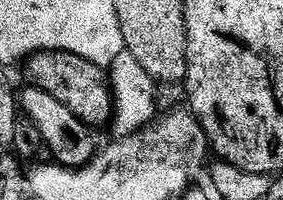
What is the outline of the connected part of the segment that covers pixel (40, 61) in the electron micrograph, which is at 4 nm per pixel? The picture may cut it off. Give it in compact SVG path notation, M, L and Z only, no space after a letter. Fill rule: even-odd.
M43 50L26 59L27 78L32 87L49 92L53 100L61 100L73 116L81 119L86 126L98 128L112 121L115 113L115 97L111 91L111 79L104 67L93 64L81 56L73 56L73 52L60 50Z

